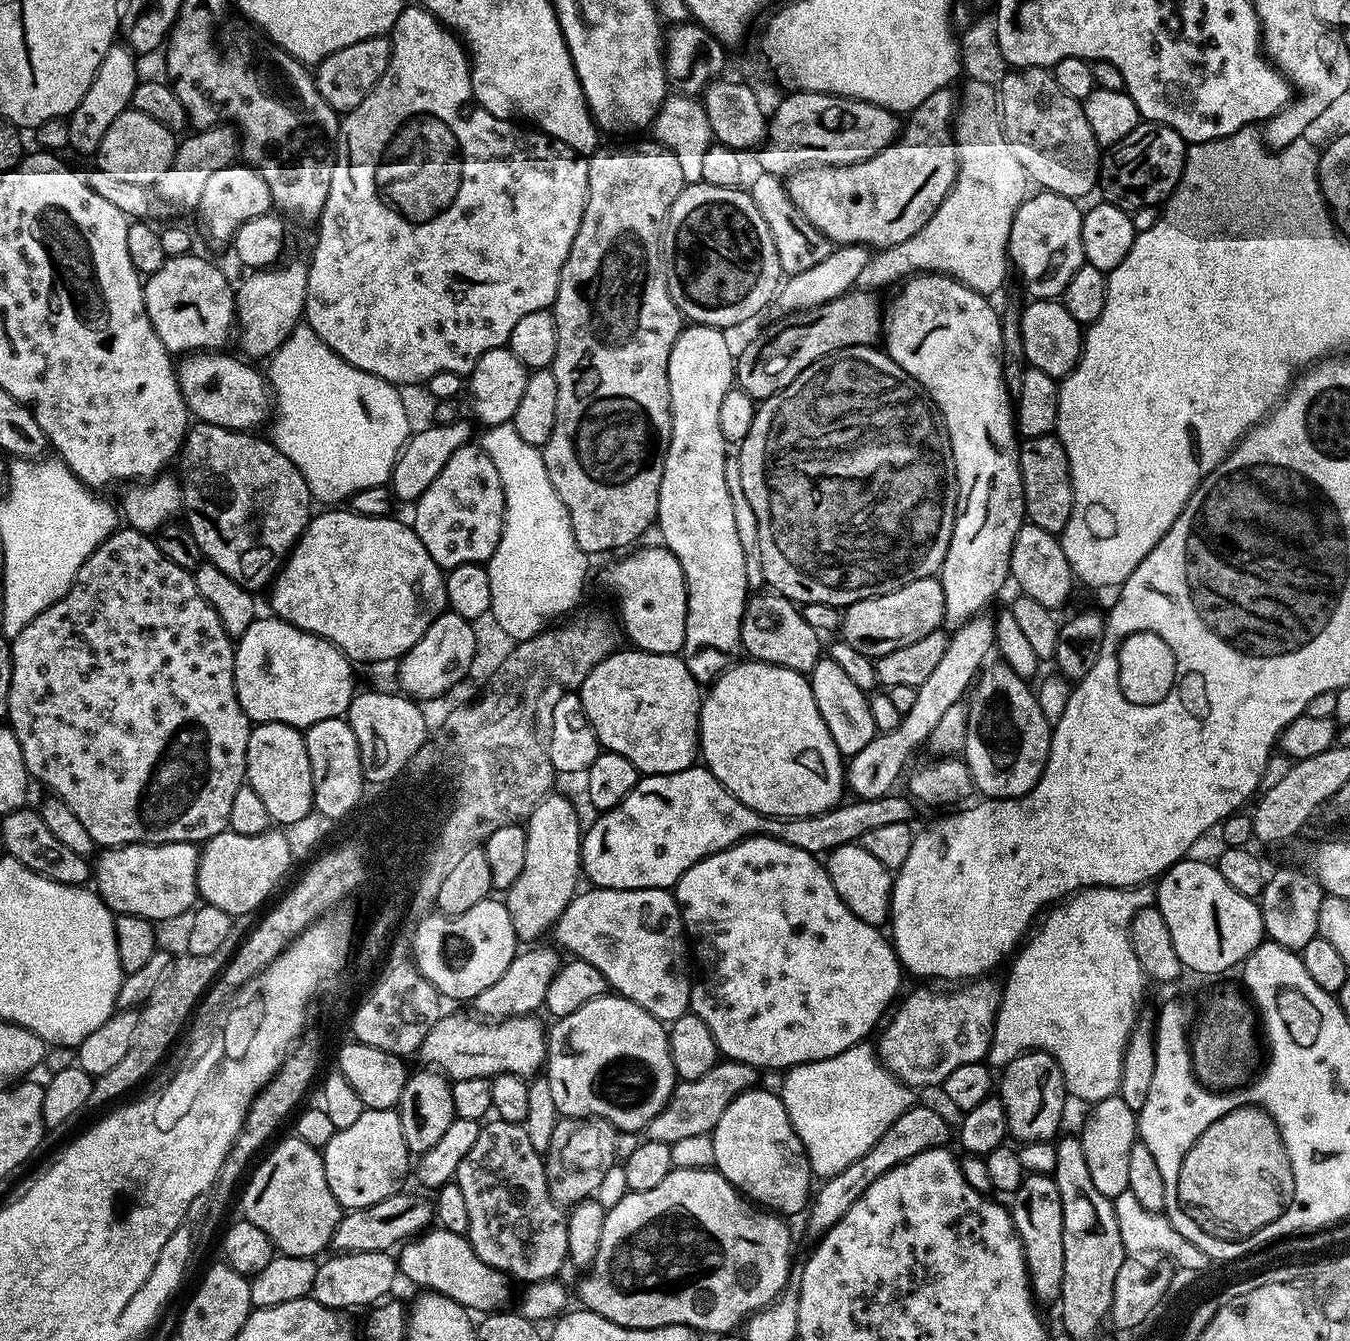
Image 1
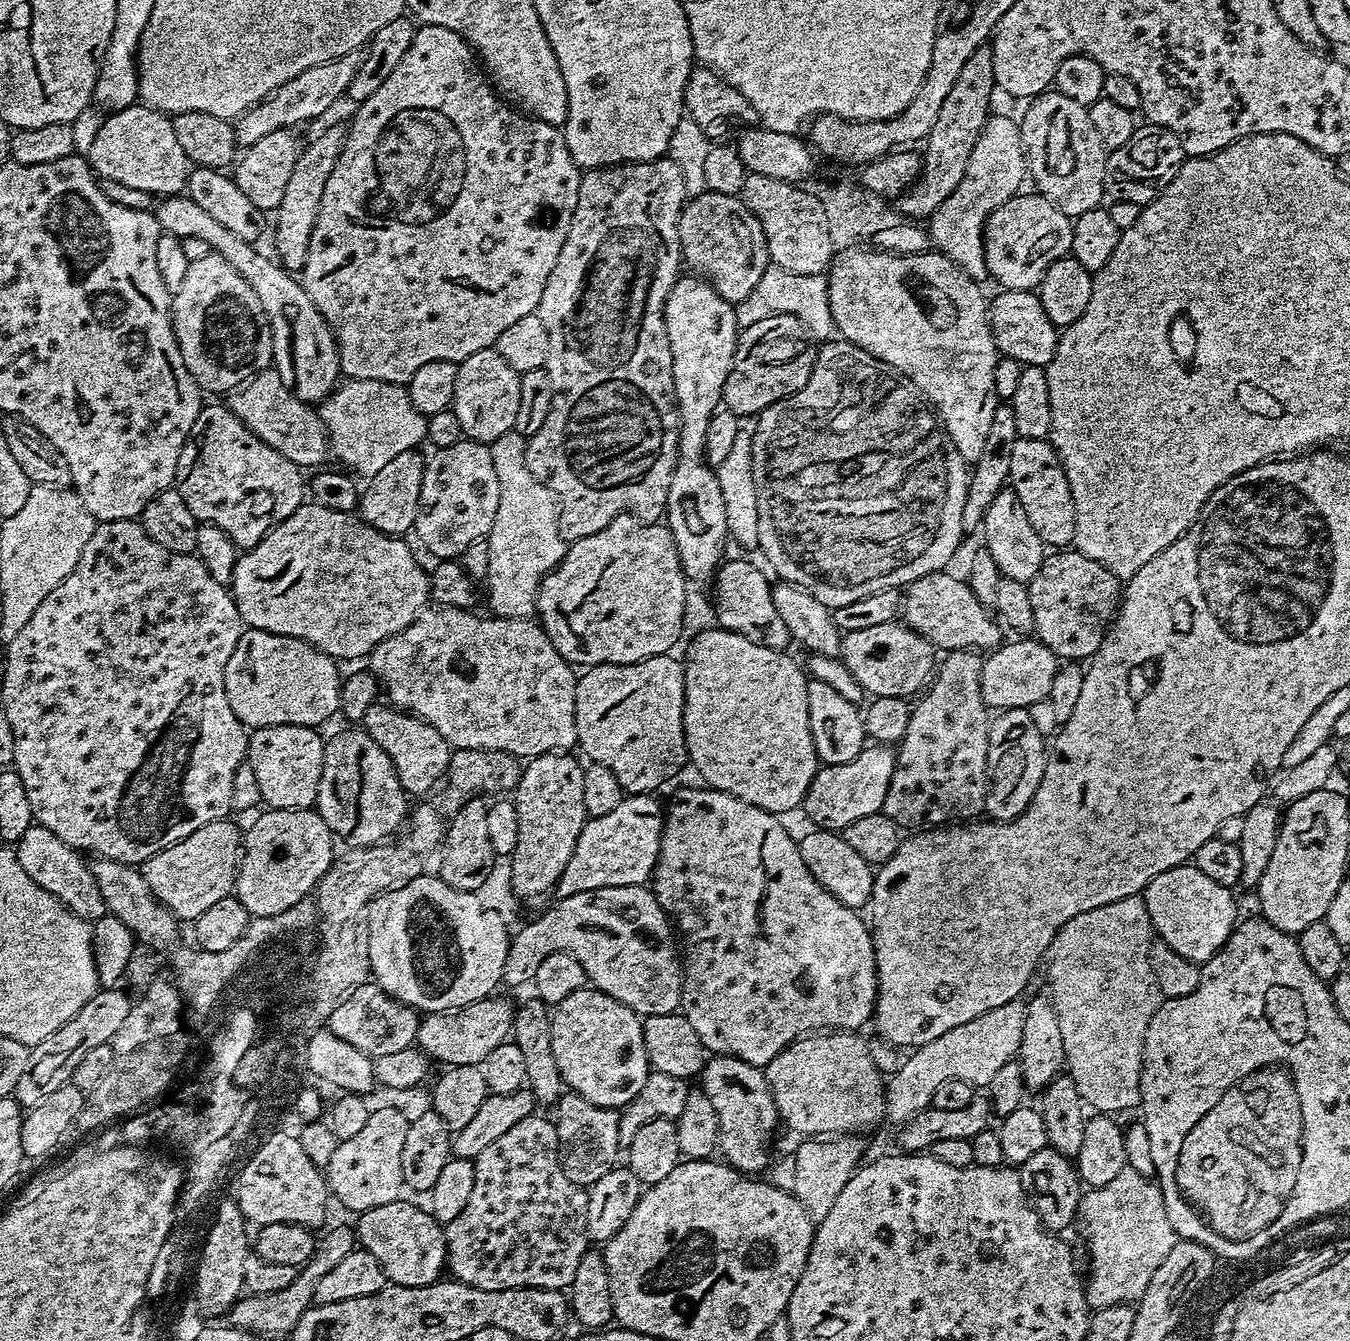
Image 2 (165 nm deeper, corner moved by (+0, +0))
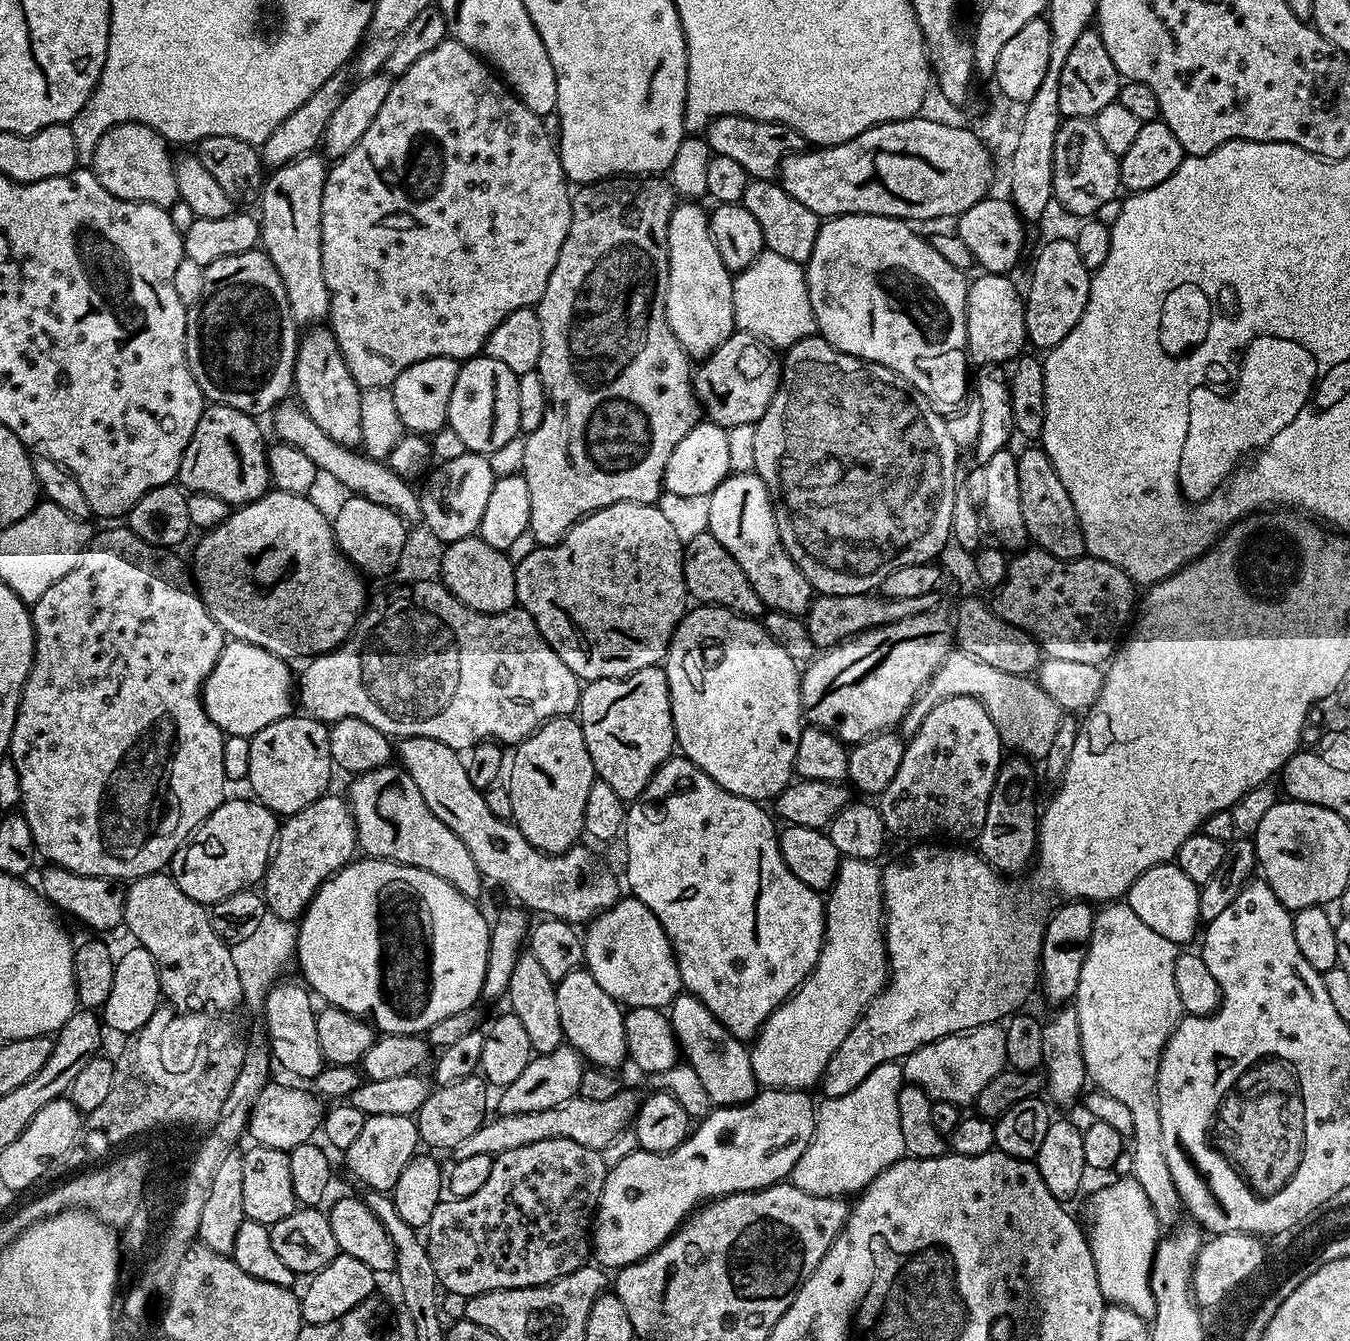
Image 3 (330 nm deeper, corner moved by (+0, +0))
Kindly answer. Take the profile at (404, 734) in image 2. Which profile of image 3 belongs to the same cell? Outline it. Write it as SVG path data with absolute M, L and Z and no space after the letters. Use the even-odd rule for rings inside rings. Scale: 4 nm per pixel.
M406 736L395 745L394 752L399 767L414 778L414 786L418 786L422 798L426 798L426 806L430 806L434 818L440 819L442 826L450 826L450 830L462 838L481 877L485 881L493 880L502 891L509 892L517 905L573 926L584 926L621 899L621 881L619 884L615 874L592 857L590 849L577 846L569 852L543 852L526 842L515 823L493 814L490 806L486 806L484 792L470 782L465 757L457 749L434 738Z

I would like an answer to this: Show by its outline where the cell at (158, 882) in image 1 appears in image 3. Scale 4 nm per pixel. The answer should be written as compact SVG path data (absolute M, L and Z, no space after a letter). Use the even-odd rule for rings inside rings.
M225 799L173 854L170 875L186 898L211 906L230 894L255 889L263 881L276 843L278 817L259 800L247 799Z

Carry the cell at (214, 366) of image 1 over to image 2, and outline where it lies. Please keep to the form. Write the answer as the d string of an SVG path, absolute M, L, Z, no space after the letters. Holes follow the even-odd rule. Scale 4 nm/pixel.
M265 367L265 372L257 374L253 380L245 379L235 390L227 393L226 407L242 421L247 428L266 446L278 450L290 462L300 465L301 469L315 469L324 459L329 459L330 445L319 415L304 401L296 397L295 392L282 382L275 368Z

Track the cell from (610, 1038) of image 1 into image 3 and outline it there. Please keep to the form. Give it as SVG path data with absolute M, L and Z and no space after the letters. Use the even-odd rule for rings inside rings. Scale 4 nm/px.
M577 970L566 974L566 978L562 978L555 985L555 990L563 1039L575 1048L589 1065L599 1066L605 1070L619 1069L619 1064L625 1063L628 1055L624 1012L621 1005L617 1004L614 998L610 998L610 994L606 994L606 990L602 990L602 986L598 986L598 982L594 982L594 978L586 970Z

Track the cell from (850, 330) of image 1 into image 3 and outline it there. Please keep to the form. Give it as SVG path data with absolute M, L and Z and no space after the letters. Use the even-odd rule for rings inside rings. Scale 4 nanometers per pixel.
M739 330L733 331L732 336L722 346L718 346L703 361L704 364L699 369L695 369L692 378L692 391L696 394L696 399L700 401L700 407L703 415L711 423L722 426L723 428L733 428L743 424L755 424L766 414L770 402L774 398L777 388L780 386L780 377L782 375L782 360L771 348L771 343L765 342L759 336L751 336L748 332Z

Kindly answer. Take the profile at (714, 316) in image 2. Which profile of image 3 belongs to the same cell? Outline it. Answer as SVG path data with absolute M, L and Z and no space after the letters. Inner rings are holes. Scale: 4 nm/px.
M680 202L670 214L668 223L668 289L666 318L674 338L689 357L708 357L736 328L732 305L733 273L718 254L718 246L708 225L710 216L696 202Z

